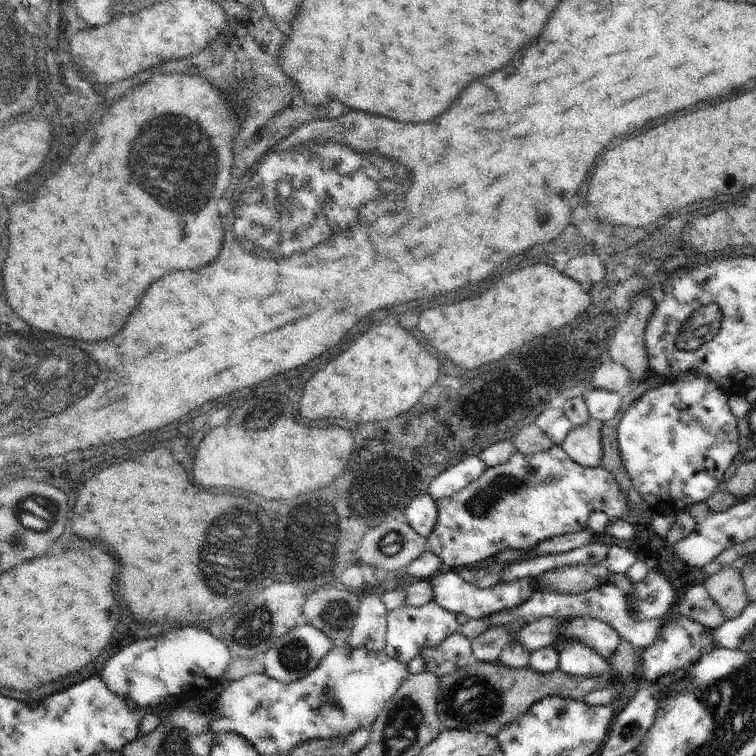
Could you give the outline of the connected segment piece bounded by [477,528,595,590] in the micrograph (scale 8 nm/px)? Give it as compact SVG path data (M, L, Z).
M589 528L577 532L577 534L565 534L565 536L555 536L551 540L543 540L539 542L533 550L525 552L525 558L523 560L513 560L513 562L489 562L485 564L487 566L487 574L483 578L477 580L477 588L481 590L489 590L493 588L497 582L501 582L501 574L503 574L503 568L511 566L511 564L519 564L519 562L527 562L531 558L543 558L543 556L557 556L557 554L563 554L563 552L571 552L571 550L577 550L581 546L587 546L591 542L591 536L595 532L589 532Z

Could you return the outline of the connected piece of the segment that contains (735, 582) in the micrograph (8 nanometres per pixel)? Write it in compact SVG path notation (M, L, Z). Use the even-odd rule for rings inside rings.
M735 568L719 570L717 574L709 576L703 586L705 586L709 598L719 606L719 610L727 622L735 620L749 604L745 590L743 590L741 572Z

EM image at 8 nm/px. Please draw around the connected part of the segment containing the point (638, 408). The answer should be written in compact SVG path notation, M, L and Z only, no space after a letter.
M691 370L663 378L661 386L647 390L625 410L625 416L621 416L617 426L617 444L631 484L651 514L677 514L687 506L705 502L717 492L717 482L729 476L727 468L735 454L741 452L743 440L739 438L735 416L729 412L727 400L729 396L717 382L707 374Z

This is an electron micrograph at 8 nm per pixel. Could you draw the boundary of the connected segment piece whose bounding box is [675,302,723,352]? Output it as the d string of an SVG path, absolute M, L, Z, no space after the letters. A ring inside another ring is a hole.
M715 302L697 308L691 314L691 318L683 322L683 326L679 330L679 336L675 340L675 348L681 350L681 352L697 350L703 342L709 342L709 340L713 340L717 336L719 328L721 328L721 322L723 322L723 314L721 314L721 308L717 308ZM699 326L709 328L709 332L705 336L701 336L701 338L697 336Z

